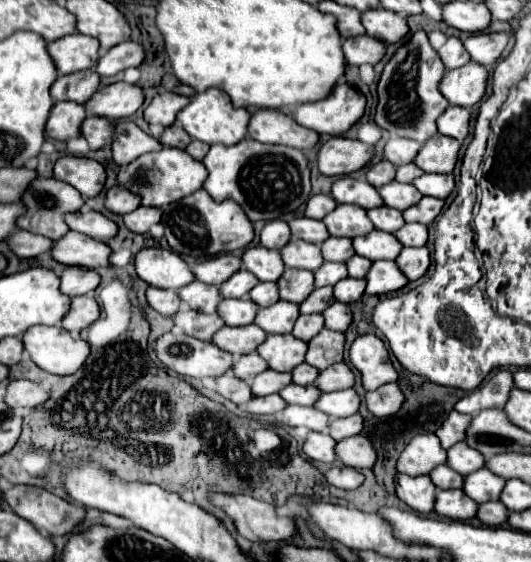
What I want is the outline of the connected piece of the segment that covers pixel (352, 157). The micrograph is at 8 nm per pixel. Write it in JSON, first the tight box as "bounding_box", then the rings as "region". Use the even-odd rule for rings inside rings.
{"bounding_box":[318,136,374,176],"region":[[[334,136],[318,150],[318,170],[324,176],[344,176],[360,170],[374,154],[374,146],[362,144],[360,140]]]}

